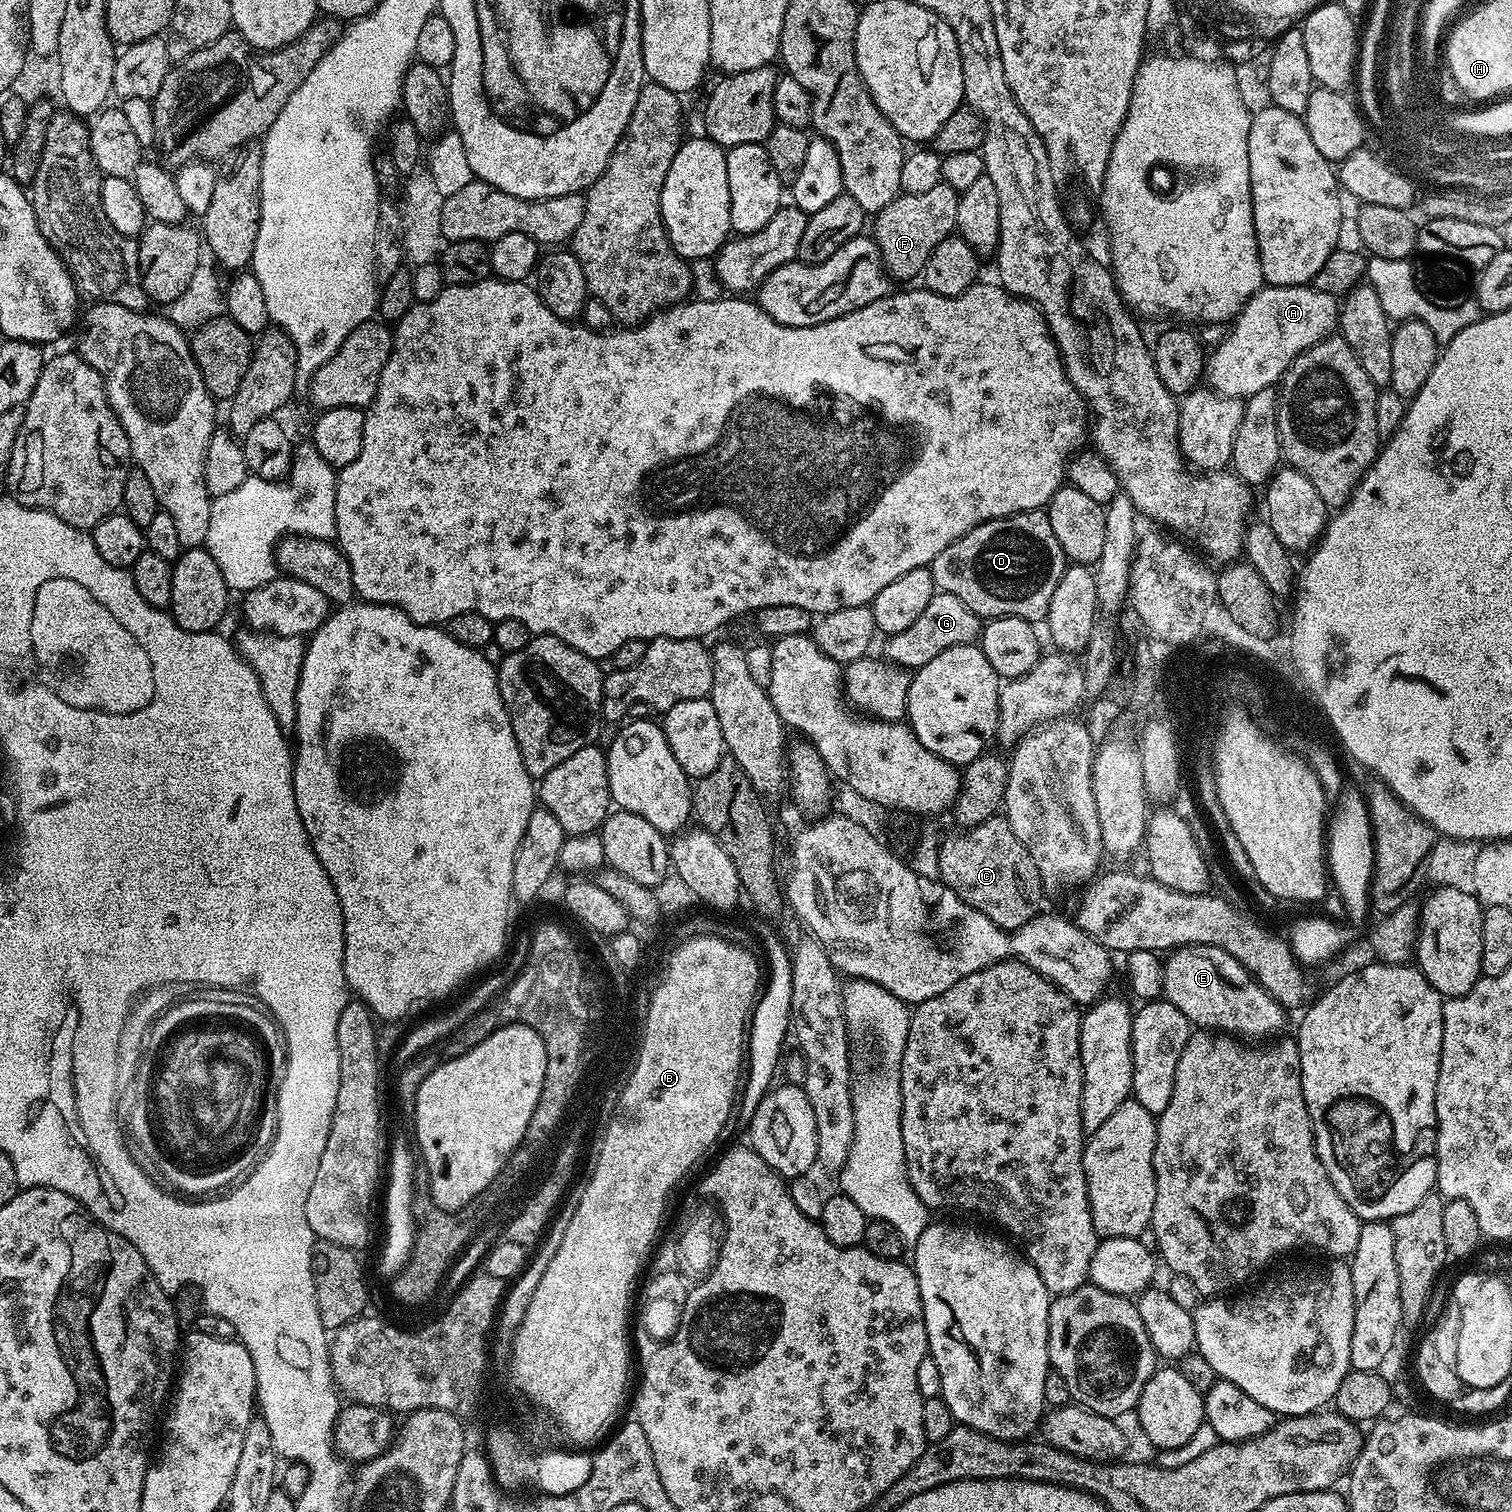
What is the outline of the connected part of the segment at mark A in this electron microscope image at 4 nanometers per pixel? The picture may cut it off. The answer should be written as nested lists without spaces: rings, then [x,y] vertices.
[[[1264,286],[1244,304],[1244,308],[1239,316],[1235,317],[1232,326],[1232,333],[1228,332],[1215,345],[1216,353],[1213,356],[1211,353],[1210,380],[1212,376],[1212,383],[1210,384],[1215,391],[1223,393],[1224,396],[1247,398],[1258,394],[1258,390],[1279,385],[1288,369],[1303,352],[1329,339],[1337,331],[1338,300],[1337,297],[1320,292],[1311,286],[1286,286],[1285,288]]]

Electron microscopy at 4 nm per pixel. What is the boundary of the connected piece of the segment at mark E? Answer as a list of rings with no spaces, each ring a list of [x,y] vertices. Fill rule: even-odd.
[[[1189,944],[1169,951],[1167,956],[1168,961],[1166,958],[1162,964],[1164,977],[1162,996],[1174,1006],[1178,1006],[1178,1010],[1182,1010],[1189,1025],[1200,1030],[1219,1030],[1225,1034],[1239,1034],[1244,1038],[1268,1035],[1271,1037],[1276,1034],[1271,1034],[1271,1032],[1276,1032],[1283,1026],[1285,1009],[1256,983],[1255,979],[1237,963],[1226,949],[1211,948],[1209,944]]]

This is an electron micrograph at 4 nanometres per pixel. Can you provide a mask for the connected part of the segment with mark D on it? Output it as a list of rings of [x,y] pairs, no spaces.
[[[1047,511],[1016,512],[1012,516],[1003,516],[1000,520],[988,520],[974,530],[970,530],[962,538],[955,540],[930,565],[932,577],[939,591],[954,594],[974,614],[981,618],[997,616],[1013,616],[1029,622],[1043,621],[1050,610],[1050,598],[1054,598],[1054,590],[1058,590],[1058,582],[1066,567],[1066,557],[1062,546],[1058,546],[1058,538],[1054,538],[1054,530],[1050,530]]]

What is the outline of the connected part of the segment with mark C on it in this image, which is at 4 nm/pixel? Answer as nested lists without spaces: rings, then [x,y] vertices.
[[[1000,814],[991,816],[961,836],[964,836],[961,840],[943,841],[939,845],[939,879],[954,890],[962,902],[971,904],[1007,933],[1030,923],[1037,915],[1039,908],[1036,907],[1042,897],[1038,867],[1022,842],[1014,836],[1005,817]]]

